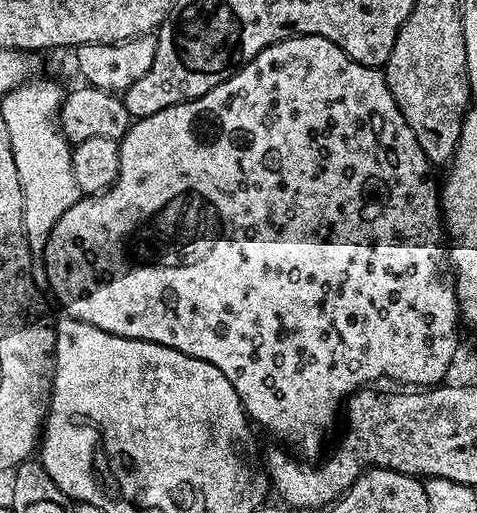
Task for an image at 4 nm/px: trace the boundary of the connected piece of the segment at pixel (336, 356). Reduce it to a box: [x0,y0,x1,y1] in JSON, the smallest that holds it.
[44,35,459,461]

